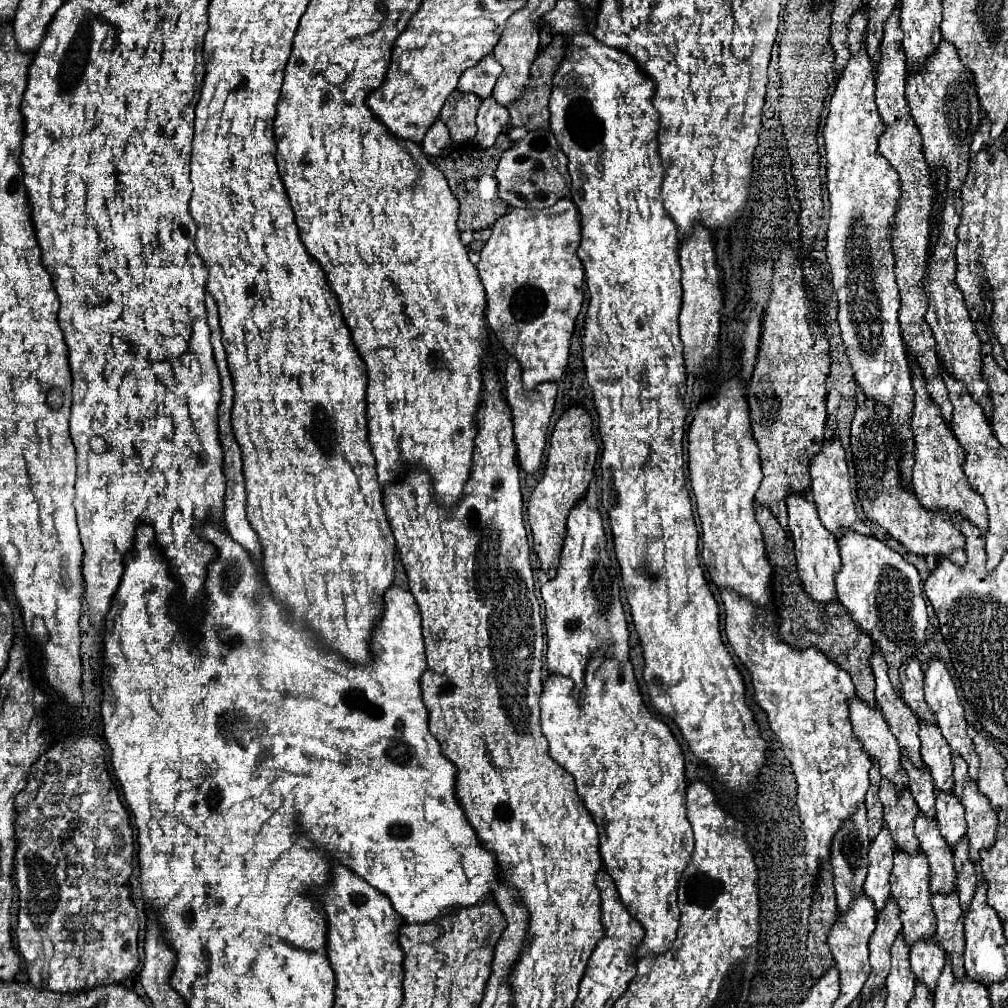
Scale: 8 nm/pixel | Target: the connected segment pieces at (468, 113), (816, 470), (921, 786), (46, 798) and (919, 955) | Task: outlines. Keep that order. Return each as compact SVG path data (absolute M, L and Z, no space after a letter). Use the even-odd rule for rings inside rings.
M453 90L441 108L439 120L449 128L453 142L469 142L477 134L475 116L481 98L477 94L467 94Z
M831 440L829 444L825 442L821 452L811 460L809 466L809 474L811 474L811 496L813 502L817 506L817 514L821 524L837 538L843 538L843 532L849 528L853 528L853 524L859 520L855 504L853 504L853 496L849 490L849 472L847 472L847 464L845 464L845 452L841 448L839 440Z
M907 756L901 758L901 766L905 768L909 776L909 792L913 800L917 802L921 814L927 820L933 820L935 818L935 786L933 786L931 774L927 772L927 768L915 768L911 760L907 760Z
M93 738L57 742L33 764L29 782L15 800L15 810L15 866L19 888L17 946L25 958L31 984L59 994L77 994L123 982L139 964L139 922L127 886L133 872L134 834L129 826L129 814L105 768L103 748Z
M935 938L927 940L927 944L915 944L915 948L911 948L911 970L915 978L929 988L929 992L935 990L943 966L945 956L943 950L935 944Z

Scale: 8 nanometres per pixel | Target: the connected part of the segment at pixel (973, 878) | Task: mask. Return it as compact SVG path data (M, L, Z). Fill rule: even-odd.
M963 838L959 848L955 848L955 852L953 852L955 870L957 870L957 894L959 894L959 902L961 902L963 912L969 910L971 898L977 888L977 872L975 872L975 866L971 864L967 854L969 854L967 852L967 838Z

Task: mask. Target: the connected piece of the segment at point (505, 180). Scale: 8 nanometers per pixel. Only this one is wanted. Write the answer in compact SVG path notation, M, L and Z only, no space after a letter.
M533 130L509 148L495 170L499 182L499 198L511 208L547 208L569 194L571 178L567 172L567 156L557 146L551 130Z

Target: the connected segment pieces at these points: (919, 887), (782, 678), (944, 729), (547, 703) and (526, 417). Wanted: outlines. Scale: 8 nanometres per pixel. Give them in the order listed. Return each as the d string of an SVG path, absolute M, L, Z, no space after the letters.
M895 852L895 862L891 870L891 898L899 904L899 918L903 924L903 938L907 946L913 946L917 940L931 938L935 934L935 914L931 908L931 892L927 888L927 860L923 852L919 856L903 856L903 852Z
M721 592L725 604L725 632L729 644L733 646L739 660L747 666L753 678L755 700L767 712L771 730L783 744L783 752L791 762L797 778L797 808L801 812L801 822L805 830L805 858L815 880L819 880L819 868L823 860L829 860L833 836L839 832L843 822L857 812L857 806L865 802L865 792L869 788L869 768L871 758L861 752L859 742L853 736L849 722L849 700L855 696L851 676L843 672L835 662L827 660L819 650L791 650L779 636L779 618L771 610L761 610L753 606L747 598L735 592Z
M933 658L929 662L929 668L925 672L925 702L929 706L929 710L935 714L937 718L937 726L943 734L943 738L947 740L947 744L951 746L953 752L959 752L961 758L969 764L969 778L973 782L977 782L979 778L979 758L975 754L975 748L973 748L973 742L967 734L967 720L963 716L963 708L961 708L961 702L959 702L959 696L957 696L957 690L955 690L955 684L945 668L945 664L937 658Z
M601 652L593 656L585 670L585 690L581 692L581 704L573 698L573 682L563 676L549 676L543 682L539 704L541 728L543 736L549 740L549 754L575 778L577 794L599 830L599 852L603 868L613 878L619 898L629 914L645 928L645 936L637 946L635 958L667 952L671 942L677 938L679 928L679 880L693 854L693 830L685 816L685 762L679 742L673 738L669 726L651 714L651 710L643 704L631 662L619 664Z
M513 358L507 364L505 380L507 380L507 404L511 408L513 424L515 424L517 460L519 460L519 466L523 468L523 472L533 476L541 466L545 440L547 440L547 430L549 430L549 420L551 420L551 414L553 414L553 406L555 406L557 386L555 384L541 384L539 388L535 388L535 392L525 394L523 384L521 384L521 368Z

